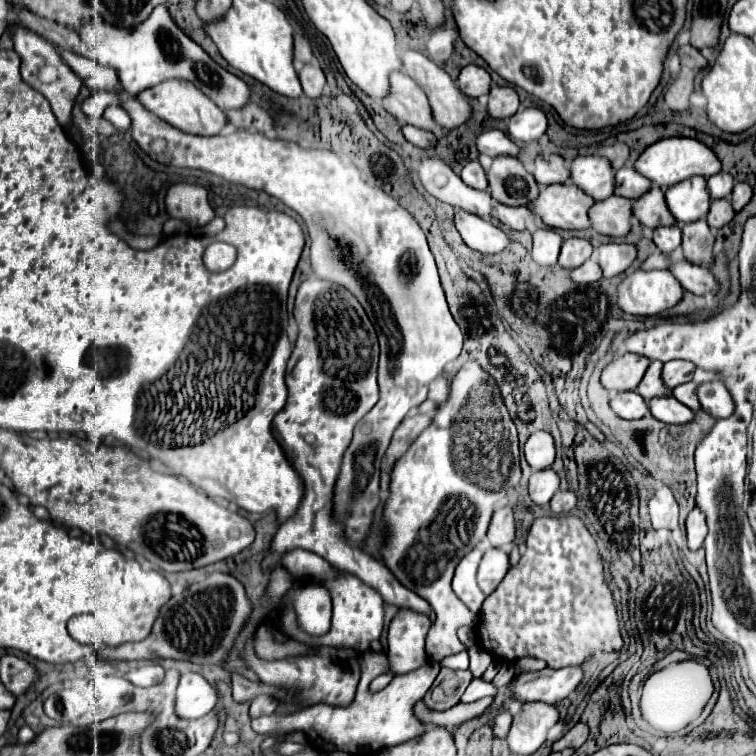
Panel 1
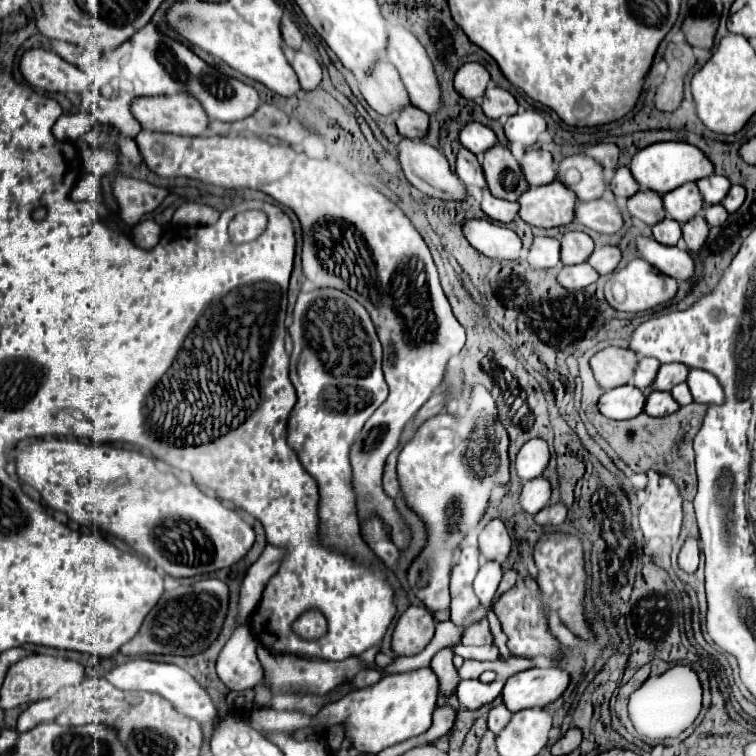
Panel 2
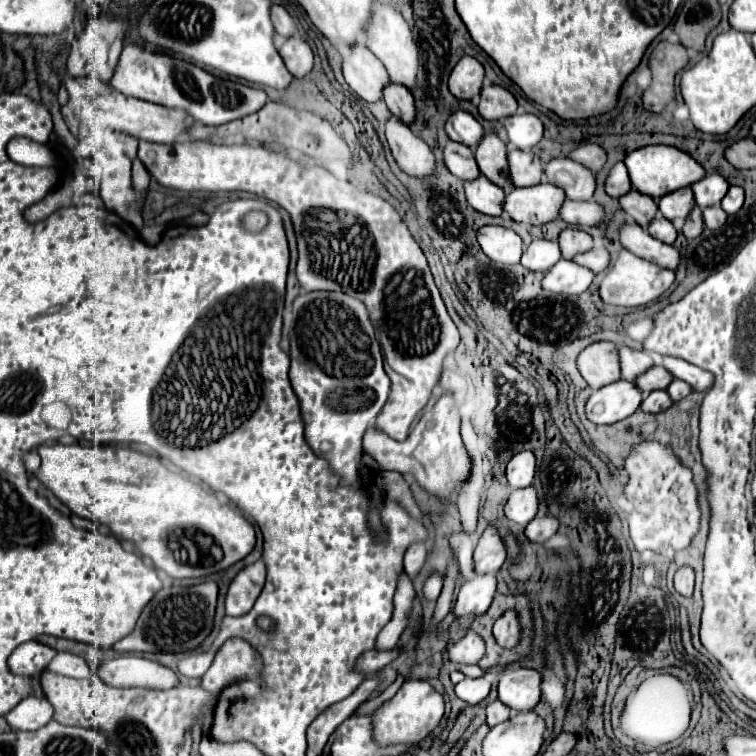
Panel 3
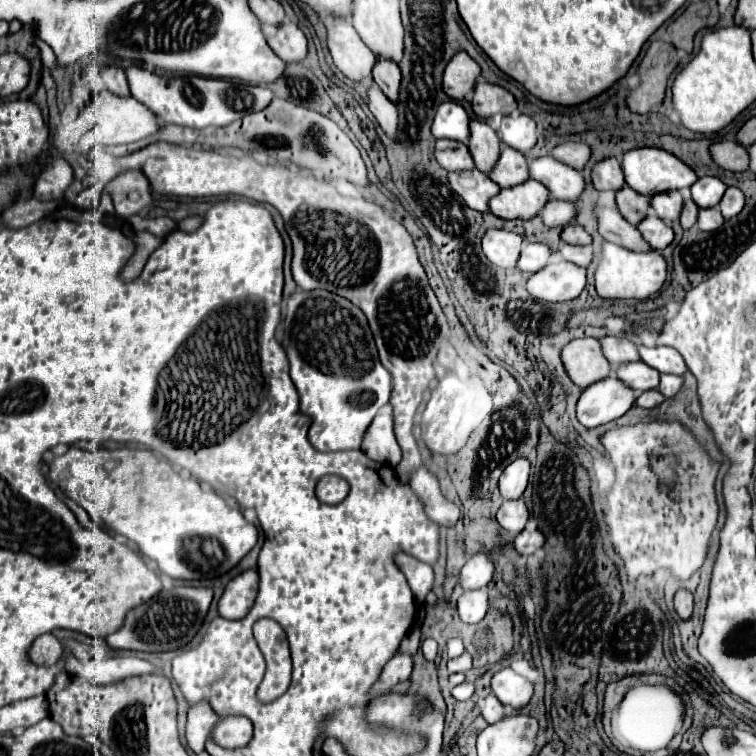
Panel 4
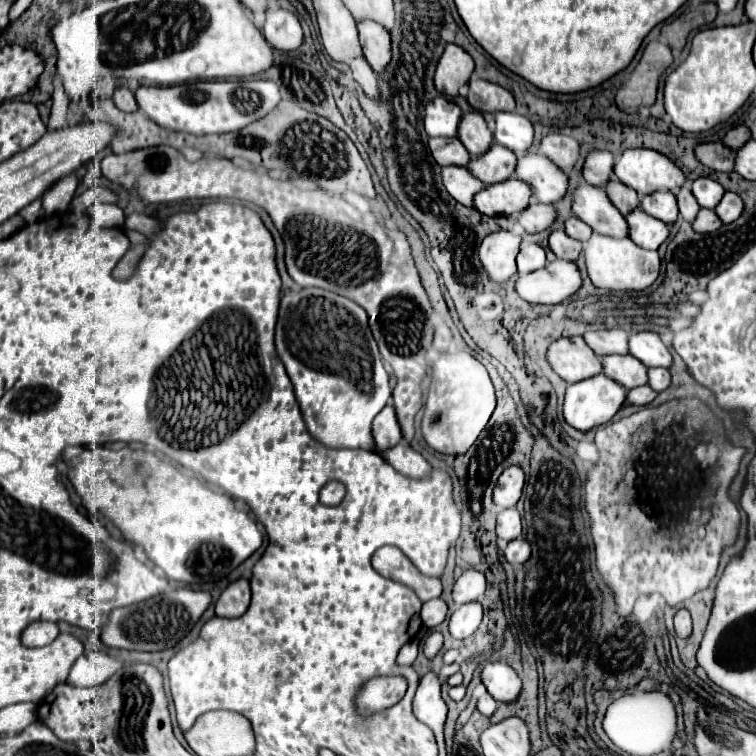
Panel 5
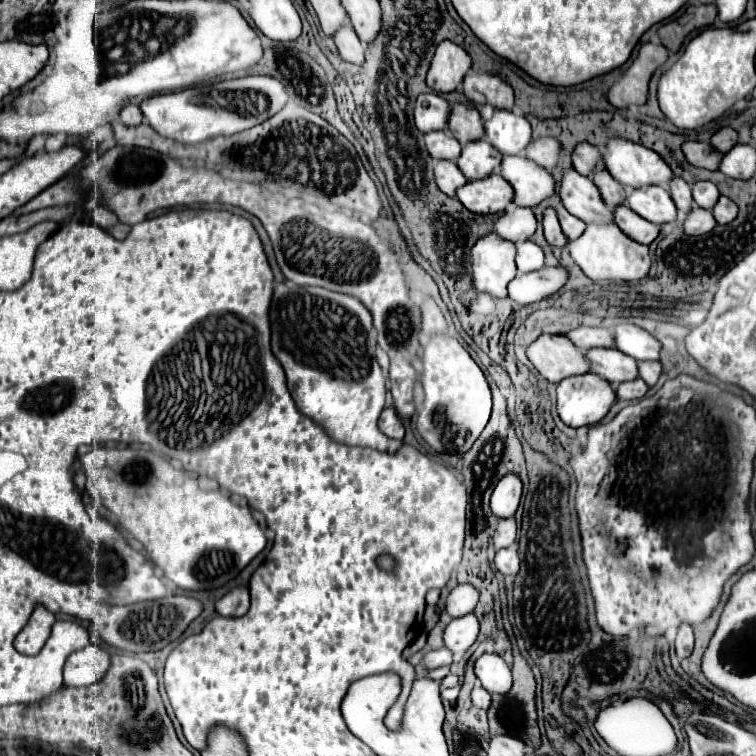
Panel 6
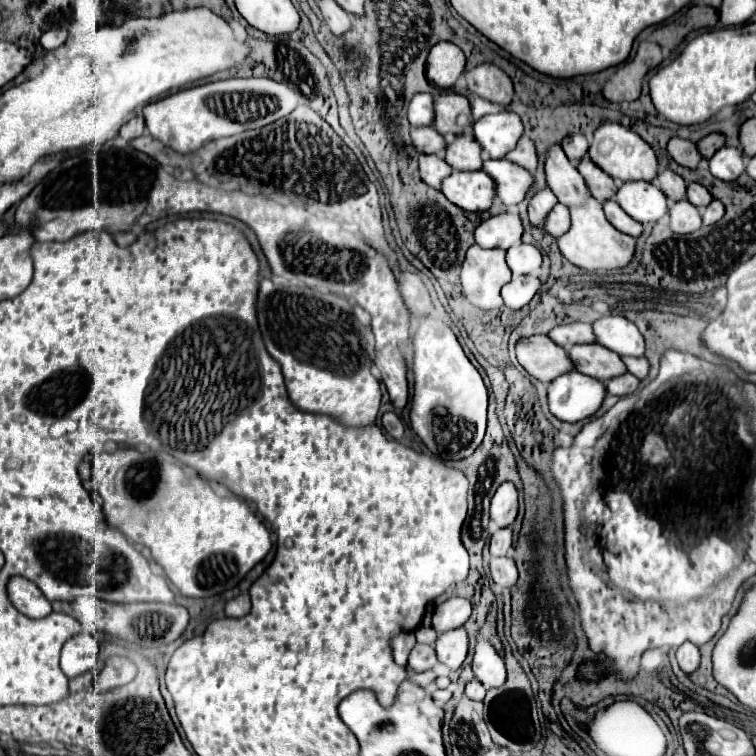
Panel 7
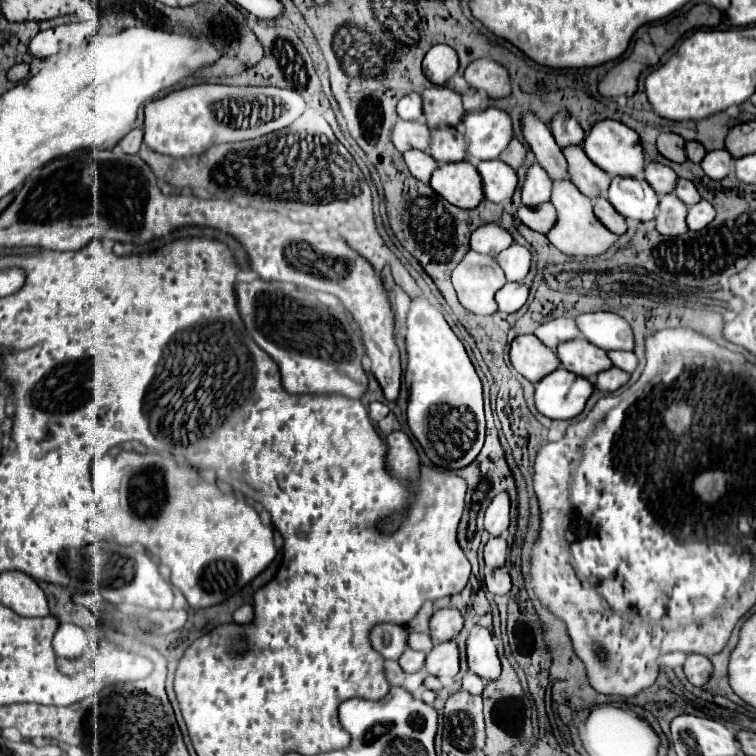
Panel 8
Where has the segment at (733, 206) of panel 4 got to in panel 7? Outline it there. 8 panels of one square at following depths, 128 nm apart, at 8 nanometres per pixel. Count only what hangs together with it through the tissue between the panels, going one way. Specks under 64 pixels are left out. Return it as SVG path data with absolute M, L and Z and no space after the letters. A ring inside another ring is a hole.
M712 200L708 206L700 210L700 216L702 216L702 224L716 224L724 216L724 206L718 200Z

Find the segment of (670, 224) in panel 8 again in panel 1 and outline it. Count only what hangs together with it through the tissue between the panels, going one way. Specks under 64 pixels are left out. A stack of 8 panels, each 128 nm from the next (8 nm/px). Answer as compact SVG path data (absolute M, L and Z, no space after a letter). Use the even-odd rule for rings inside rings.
M724 198L724 200L716 200L710 204L710 212L708 212L708 226L710 228L722 228L726 226L734 216L734 210L730 206L730 200Z

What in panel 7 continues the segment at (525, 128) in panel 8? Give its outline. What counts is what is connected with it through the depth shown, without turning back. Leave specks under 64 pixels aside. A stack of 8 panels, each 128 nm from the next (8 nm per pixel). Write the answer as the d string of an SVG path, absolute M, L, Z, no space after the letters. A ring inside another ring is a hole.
M558 144L548 146L546 162L544 162L546 182L556 194L558 202L562 202L564 206L582 204L588 196L588 186L584 184L584 178L580 176L576 166L562 156L564 156L564 150Z

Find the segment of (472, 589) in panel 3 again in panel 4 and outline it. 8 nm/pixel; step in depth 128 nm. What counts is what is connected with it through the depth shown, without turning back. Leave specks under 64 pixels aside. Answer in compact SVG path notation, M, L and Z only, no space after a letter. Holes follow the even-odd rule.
M486 590L464 592L458 598L458 616L464 624L478 624L488 610L488 594Z

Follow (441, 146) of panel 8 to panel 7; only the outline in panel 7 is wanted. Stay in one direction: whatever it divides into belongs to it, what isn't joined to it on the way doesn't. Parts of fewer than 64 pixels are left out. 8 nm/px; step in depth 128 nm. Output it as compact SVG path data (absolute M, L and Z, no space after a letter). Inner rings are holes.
M460 134L452 142L446 144L444 160L454 170L480 170L482 156L480 144L476 144L472 134Z

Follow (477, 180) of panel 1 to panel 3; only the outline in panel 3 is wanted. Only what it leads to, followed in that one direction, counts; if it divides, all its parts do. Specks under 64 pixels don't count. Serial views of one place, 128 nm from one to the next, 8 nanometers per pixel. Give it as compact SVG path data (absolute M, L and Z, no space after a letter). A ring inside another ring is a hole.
M450 140L446 144L446 148L444 148L444 164L454 176L458 176L462 180L474 180L480 174L478 164L474 160L474 152L468 146L460 144L460 142Z

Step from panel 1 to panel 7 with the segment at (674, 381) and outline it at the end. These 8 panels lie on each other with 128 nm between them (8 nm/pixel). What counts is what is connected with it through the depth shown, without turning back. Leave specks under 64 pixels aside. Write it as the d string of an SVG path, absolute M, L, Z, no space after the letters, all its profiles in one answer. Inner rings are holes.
M596 342L570 346L566 352L574 364L574 370L600 382L610 380L612 376L620 376L620 372L626 372L620 356Z

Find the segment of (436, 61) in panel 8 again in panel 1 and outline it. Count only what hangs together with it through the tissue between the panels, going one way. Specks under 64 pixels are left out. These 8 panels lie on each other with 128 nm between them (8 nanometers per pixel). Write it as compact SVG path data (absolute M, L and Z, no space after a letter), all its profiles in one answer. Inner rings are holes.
M468 64L468 66L464 66L460 70L458 88L470 98L478 98L482 94L488 94L488 90L490 90L490 74L482 66Z

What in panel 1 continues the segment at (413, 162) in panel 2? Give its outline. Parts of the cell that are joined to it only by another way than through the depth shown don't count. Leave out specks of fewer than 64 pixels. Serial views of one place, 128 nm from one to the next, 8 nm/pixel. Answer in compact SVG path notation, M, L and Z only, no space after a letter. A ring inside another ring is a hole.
M424 156L416 164L416 176L424 190L440 202L448 202L454 208L468 210L480 218L492 214L492 198L482 190L474 190L462 182L462 178L438 156Z

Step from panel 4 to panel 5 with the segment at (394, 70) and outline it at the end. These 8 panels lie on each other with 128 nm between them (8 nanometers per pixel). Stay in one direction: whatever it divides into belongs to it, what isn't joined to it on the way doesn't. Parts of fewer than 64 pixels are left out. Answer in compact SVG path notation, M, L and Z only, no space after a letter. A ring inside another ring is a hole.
M360 20L358 38L362 44L364 56L366 56L368 64L374 68L374 72L384 72L384 68L392 56L388 30L374 20Z

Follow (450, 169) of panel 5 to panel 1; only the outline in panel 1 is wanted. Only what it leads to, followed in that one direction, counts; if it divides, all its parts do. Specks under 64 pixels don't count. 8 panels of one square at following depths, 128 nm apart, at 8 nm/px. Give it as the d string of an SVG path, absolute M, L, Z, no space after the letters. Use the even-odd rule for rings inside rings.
M494 202L492 216L498 218L504 226L508 226L512 230L524 230L530 210L526 206L504 206L500 202Z

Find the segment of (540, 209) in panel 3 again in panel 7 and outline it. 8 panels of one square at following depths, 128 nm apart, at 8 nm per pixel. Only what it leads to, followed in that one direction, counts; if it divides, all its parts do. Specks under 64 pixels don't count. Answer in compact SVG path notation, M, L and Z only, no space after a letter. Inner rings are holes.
M452 172L442 180L442 194L462 210L488 210L494 198L494 184L486 172Z

